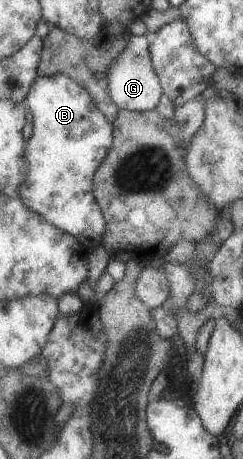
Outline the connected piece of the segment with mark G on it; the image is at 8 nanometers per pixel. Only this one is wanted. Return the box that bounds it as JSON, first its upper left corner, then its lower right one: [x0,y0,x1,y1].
[107,35,163,113]

